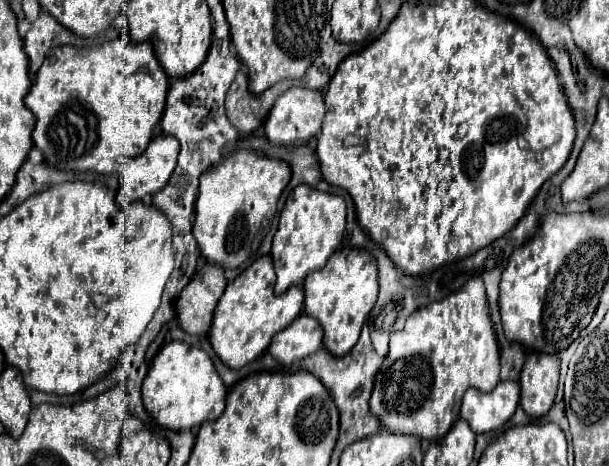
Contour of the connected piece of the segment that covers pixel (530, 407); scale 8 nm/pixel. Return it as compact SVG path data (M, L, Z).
M531 353L521 371L521 407L529 417L543 417L557 393L559 359L555 355Z

